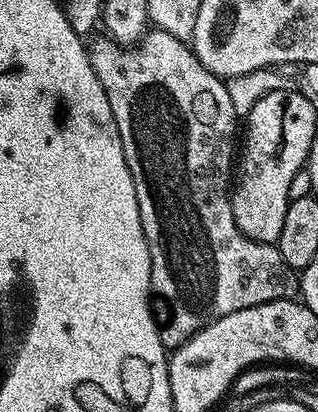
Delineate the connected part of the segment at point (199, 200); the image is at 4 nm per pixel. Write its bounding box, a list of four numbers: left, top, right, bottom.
[89,29,297,349]

